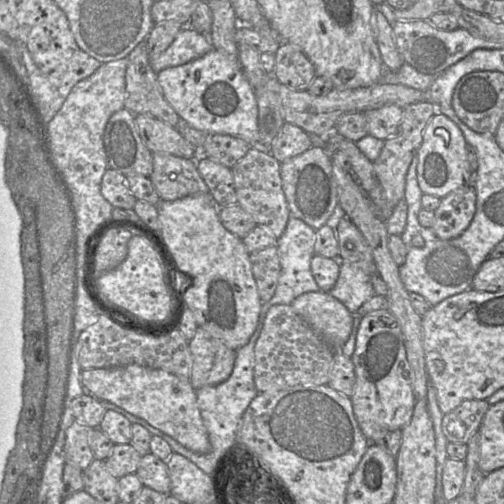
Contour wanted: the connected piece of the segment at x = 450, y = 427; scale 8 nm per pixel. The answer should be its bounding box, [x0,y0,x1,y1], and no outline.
[441,399,489,444]

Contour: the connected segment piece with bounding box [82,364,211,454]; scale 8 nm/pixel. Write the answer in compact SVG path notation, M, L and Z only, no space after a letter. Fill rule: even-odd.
M138 364L113 368L82 370L82 383L97 400L109 401L129 413L144 419L153 427L169 435L197 454L211 451L207 429L197 406L196 390L189 378L179 377L162 369Z

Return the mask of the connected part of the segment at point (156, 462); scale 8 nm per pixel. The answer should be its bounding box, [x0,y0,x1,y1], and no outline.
[136,453,171,495]

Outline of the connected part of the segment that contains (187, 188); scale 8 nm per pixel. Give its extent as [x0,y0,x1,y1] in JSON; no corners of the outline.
[150,152,209,201]

